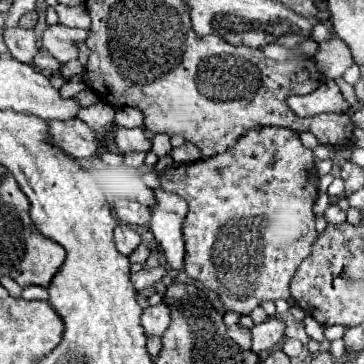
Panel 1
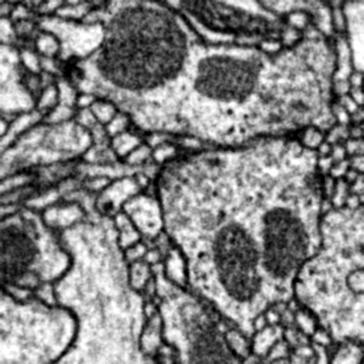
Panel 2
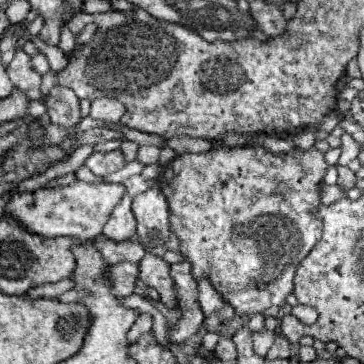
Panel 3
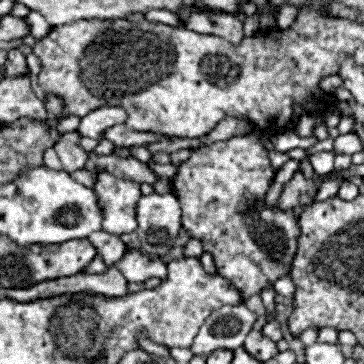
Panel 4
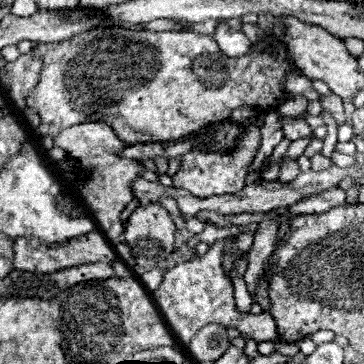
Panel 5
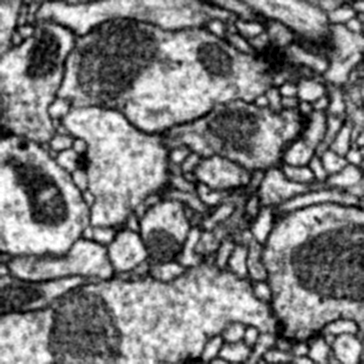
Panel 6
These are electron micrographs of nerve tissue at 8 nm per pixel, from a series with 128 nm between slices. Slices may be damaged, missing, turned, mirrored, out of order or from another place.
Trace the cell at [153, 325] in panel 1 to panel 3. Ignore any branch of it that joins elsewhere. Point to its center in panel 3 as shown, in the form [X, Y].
[153, 359]

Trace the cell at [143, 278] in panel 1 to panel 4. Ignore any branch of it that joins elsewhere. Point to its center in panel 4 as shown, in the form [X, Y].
[111, 284]

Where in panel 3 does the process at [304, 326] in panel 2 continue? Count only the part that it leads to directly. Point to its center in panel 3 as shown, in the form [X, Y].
[306, 314]

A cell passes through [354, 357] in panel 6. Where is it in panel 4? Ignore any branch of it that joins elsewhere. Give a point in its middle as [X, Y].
[324, 359]

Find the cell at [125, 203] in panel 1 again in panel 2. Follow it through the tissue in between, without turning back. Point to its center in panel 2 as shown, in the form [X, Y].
[145, 211]

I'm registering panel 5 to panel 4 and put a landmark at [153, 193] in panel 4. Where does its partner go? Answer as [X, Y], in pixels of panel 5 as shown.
[142, 201]

